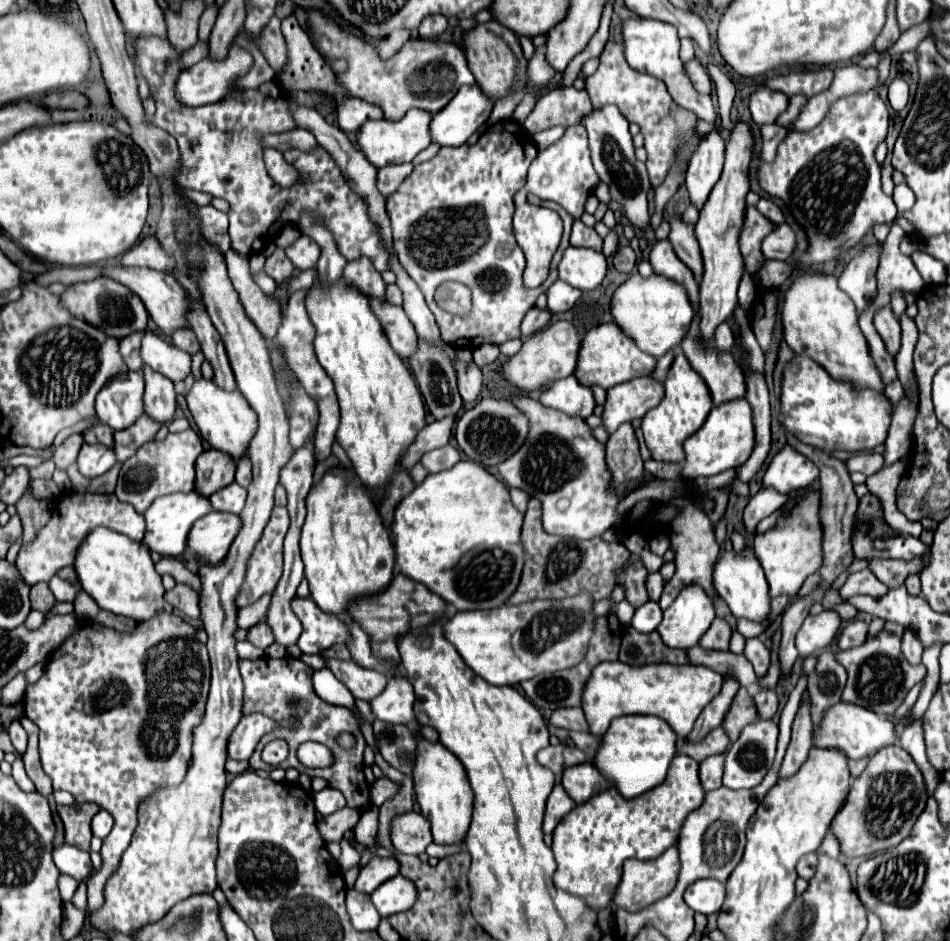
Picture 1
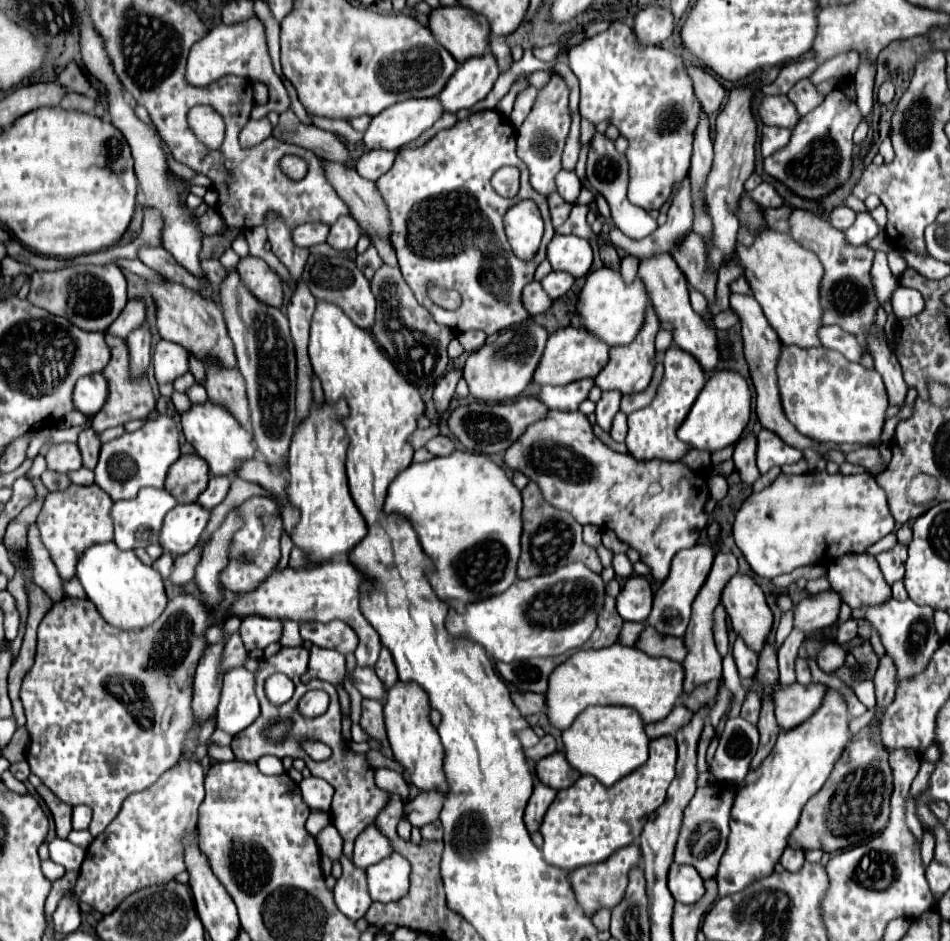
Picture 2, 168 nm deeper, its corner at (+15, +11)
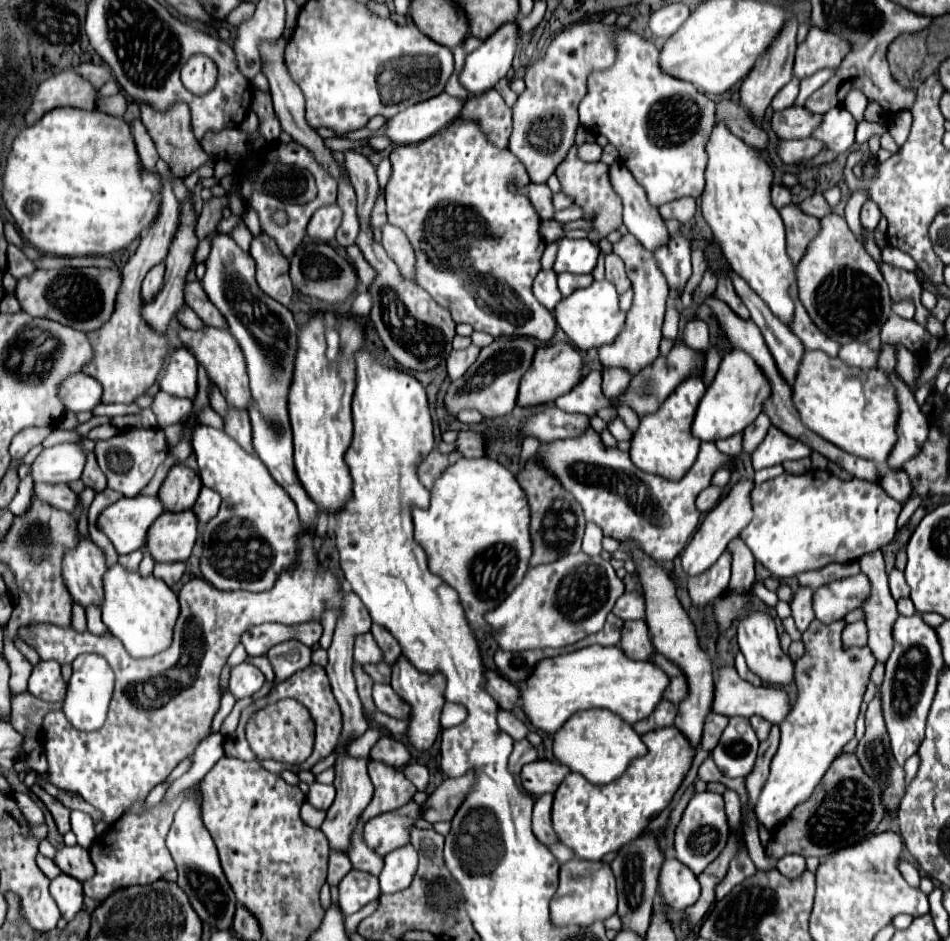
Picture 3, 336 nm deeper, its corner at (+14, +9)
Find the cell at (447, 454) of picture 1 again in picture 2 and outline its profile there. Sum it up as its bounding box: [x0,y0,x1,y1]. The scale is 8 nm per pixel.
[426,435,456,455]

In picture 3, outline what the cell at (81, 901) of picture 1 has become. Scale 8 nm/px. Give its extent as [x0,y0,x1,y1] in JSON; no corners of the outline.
[37,855,61,879]

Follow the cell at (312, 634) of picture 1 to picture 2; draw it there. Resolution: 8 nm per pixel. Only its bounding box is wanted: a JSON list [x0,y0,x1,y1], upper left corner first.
[300,621,358,655]

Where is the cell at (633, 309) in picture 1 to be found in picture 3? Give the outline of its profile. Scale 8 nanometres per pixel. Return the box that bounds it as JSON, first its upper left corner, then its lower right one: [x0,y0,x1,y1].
[555,279,627,351]

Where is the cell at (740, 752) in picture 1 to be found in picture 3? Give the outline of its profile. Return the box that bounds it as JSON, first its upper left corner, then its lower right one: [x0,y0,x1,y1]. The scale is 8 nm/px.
[713,717,759,777]

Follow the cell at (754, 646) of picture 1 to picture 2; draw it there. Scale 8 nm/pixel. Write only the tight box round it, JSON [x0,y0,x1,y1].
[732,641,758,679]

